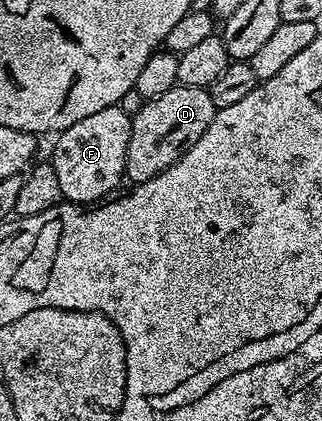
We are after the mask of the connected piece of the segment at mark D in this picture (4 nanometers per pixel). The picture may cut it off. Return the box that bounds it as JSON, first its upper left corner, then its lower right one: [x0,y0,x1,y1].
[125,83,218,185]

